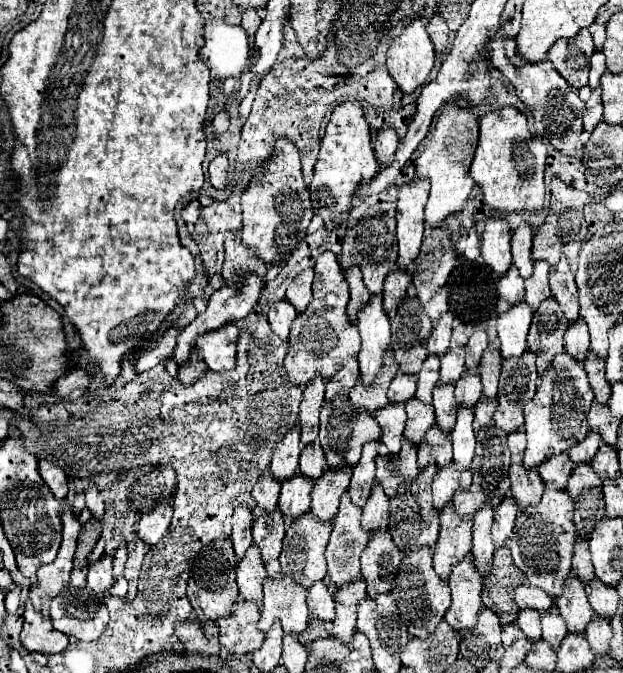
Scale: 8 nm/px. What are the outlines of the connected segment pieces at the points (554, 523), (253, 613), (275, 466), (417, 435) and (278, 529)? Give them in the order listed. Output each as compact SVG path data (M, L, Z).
M546 487L542 501L536 507L528 507L528 511L518 513L516 527L510 539L514 565L526 575L530 585L544 589L552 599L562 595L566 577L570 575L572 547L576 541L572 511L572 501L568 499L568 493L564 489Z
M236 603L236 611L228 619L220 619L220 645L226 647L232 655L254 653L264 635L258 631L256 623L260 619L260 607L252 607L250 603Z
M292 427L272 455L272 463L270 463L272 477L278 481L284 481L296 475L300 451L302 451L300 449L300 427Z
M414 397L406 403L406 413L408 413L408 421L404 429L404 439L414 445L420 445L420 439L424 439L426 431L434 425L432 405L424 405Z
M278 509L274 513L262 513L254 521L252 537L254 537L254 545L262 553L264 565L278 559L278 555L280 555L284 531L286 531L284 523L286 523L286 519L284 519L284 515L280 515Z

